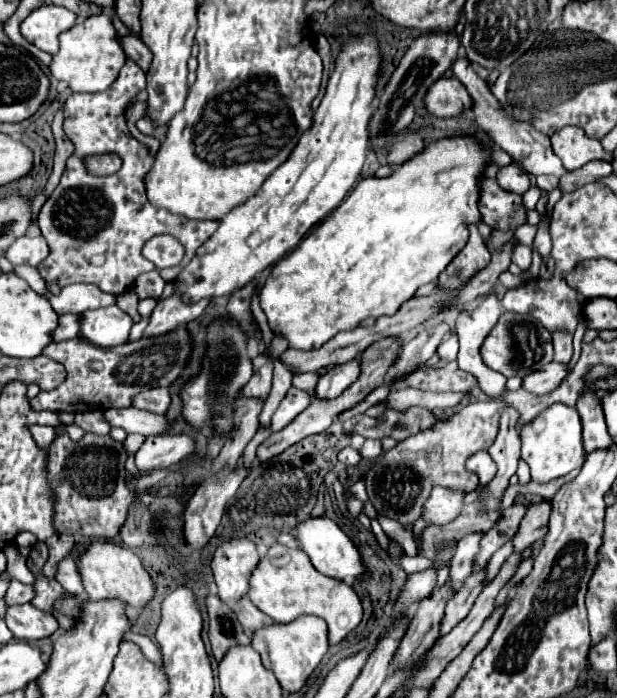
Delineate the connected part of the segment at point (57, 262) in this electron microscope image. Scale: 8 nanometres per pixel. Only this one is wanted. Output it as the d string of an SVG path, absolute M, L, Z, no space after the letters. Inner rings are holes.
M126 59L122 73L110 89L102 93L72 93L68 97L64 107L64 131L74 143L74 153L66 163L58 187L38 213L40 233L50 247L50 255L38 265L38 273L46 283L60 287L70 283L90 283L106 293L122 295L132 289L138 275L154 269L154 265L142 257L140 249L158 233L174 235L186 249L180 265L160 271L162 279L172 281L192 261L196 249L218 229L218 221L186 221L184 217L166 213L166 209L150 207L150 201L146 201L144 177L152 169L154 157L148 153L146 145L138 143L126 131L128 125L124 115L130 99L144 87L146 73L132 59ZM108 153L122 159L120 171L106 177L90 175L84 159Z

